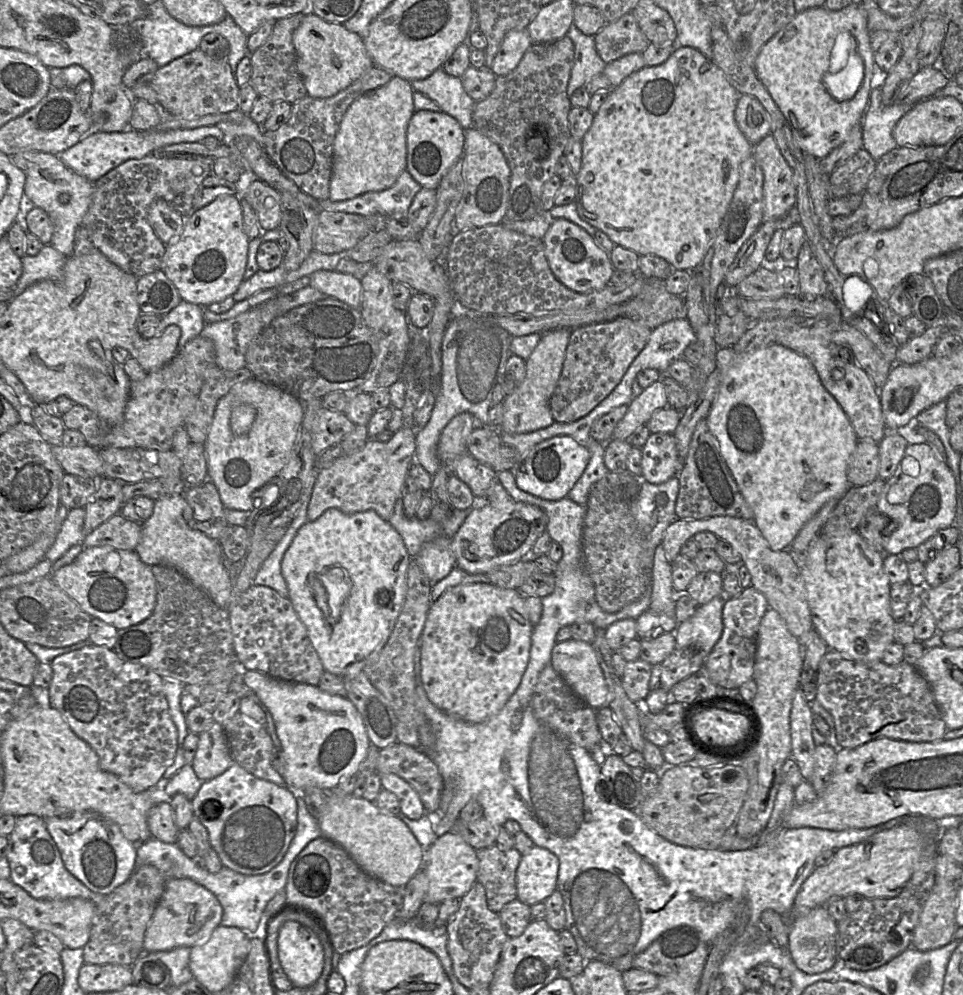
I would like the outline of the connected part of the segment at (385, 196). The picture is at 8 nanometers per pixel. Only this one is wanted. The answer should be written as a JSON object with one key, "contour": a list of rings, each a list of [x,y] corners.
{"contour":[[[405,169],[388,189],[367,192],[342,201],[331,201],[328,198],[318,201],[318,204],[324,211],[362,216],[381,214],[387,218],[401,219],[407,216],[408,209],[421,188],[422,186]]]}

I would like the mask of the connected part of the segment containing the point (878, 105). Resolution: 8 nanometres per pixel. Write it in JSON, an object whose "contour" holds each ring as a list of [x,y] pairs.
{"contour":[[[879,73],[879,76],[876,75],[876,79],[871,80],[871,92],[869,97],[868,107],[863,115],[862,119],[862,138],[863,138],[863,148],[867,150],[870,155],[874,158],[875,161],[878,161],[884,154],[896,148],[898,145],[893,137],[893,128],[897,124],[897,122],[914,106],[914,105],[906,105],[898,102],[893,103],[892,105],[884,105],[882,102],[882,92],[881,87],[883,85],[883,76],[882,74],[887,73]]]}

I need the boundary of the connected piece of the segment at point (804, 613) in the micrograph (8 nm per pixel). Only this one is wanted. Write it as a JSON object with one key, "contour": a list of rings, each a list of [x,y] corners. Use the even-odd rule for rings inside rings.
{"contour":[[[713,516],[706,519],[677,517],[666,529],[662,541],[667,561],[671,564],[680,554],[683,544],[703,531],[712,532],[719,539],[726,540],[740,554],[741,564],[746,566],[751,575],[751,585],[765,596],[769,607],[779,613],[792,635],[800,639],[814,628],[798,559],[790,550],[773,551],[753,521],[732,516]]]}

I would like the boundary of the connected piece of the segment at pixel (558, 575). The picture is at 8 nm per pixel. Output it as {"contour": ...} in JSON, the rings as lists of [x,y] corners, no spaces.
{"contour":[[[687,318],[674,319],[658,326],[652,330],[646,346],[631,363],[613,391],[586,416],[575,422],[566,423],[569,426],[563,425],[563,428],[566,429],[564,432],[568,432],[567,436],[572,437],[590,452],[590,460],[584,472],[567,497],[560,500],[544,500],[535,497],[518,488],[513,471],[498,472],[497,477],[500,483],[514,501],[537,506],[545,512],[548,518],[546,531],[552,541],[561,545],[563,550],[562,558],[556,564],[554,571],[554,591],[541,598],[542,615],[532,630],[527,667],[518,688],[505,706],[498,713],[479,723],[470,723],[447,714],[429,701],[423,689],[418,643],[414,659],[417,708],[429,719],[436,735],[435,754],[429,758],[438,767],[444,785],[450,786],[453,791],[453,798],[445,816],[439,820],[438,825],[433,824],[436,836],[440,837],[453,830],[461,810],[472,799],[481,804],[483,817],[495,827],[503,826],[510,819],[517,821],[521,830],[531,838],[535,846],[548,849],[559,859],[557,889],[563,897],[566,913],[565,929],[576,940],[577,953],[585,961],[601,961],[622,973],[632,969],[634,957],[643,952],[663,932],[678,926],[688,926],[693,928],[704,942],[710,944],[715,937],[740,917],[744,912],[744,907],[748,912],[746,930],[749,930],[752,925],[759,925],[761,913],[767,909],[777,912],[789,922],[790,926],[790,911],[795,897],[803,882],[814,870],[815,858],[822,851],[851,846],[878,832],[888,830],[888,828],[882,829],[878,826],[843,831],[801,827],[783,829],[776,838],[763,846],[753,846],[747,850],[725,851],[680,846],[666,840],[649,828],[635,811],[605,802],[598,793],[599,780],[602,785],[601,766],[594,761],[586,749],[572,743],[564,735],[538,720],[533,713],[531,700],[534,687],[540,672],[551,663],[552,649],[557,643],[556,633],[560,628],[574,623],[588,622],[593,624],[596,629],[606,629],[619,620],[636,620],[649,609],[652,585],[647,587],[646,592],[638,600],[620,611],[605,612],[596,602],[594,584],[583,566],[581,536],[589,492],[595,482],[610,472],[604,464],[606,443],[594,439],[590,435],[590,430],[593,423],[603,415],[616,407],[631,403],[634,399],[632,384],[641,370],[652,368],[665,374],[670,364],[683,358],[686,347],[696,341],[695,331]]]}

